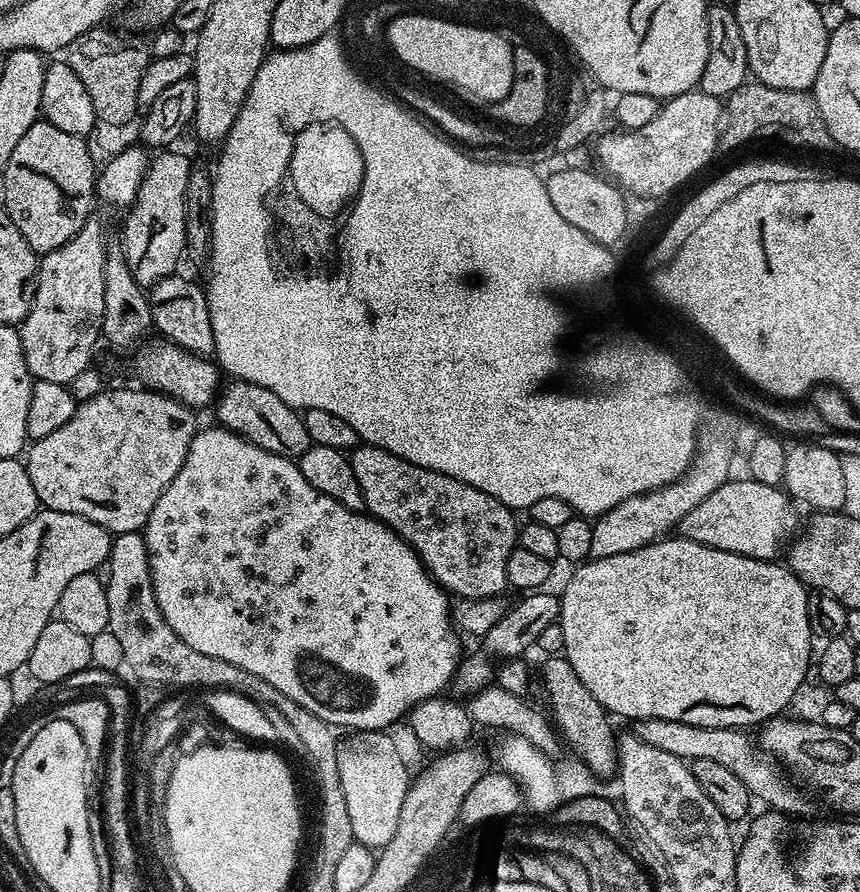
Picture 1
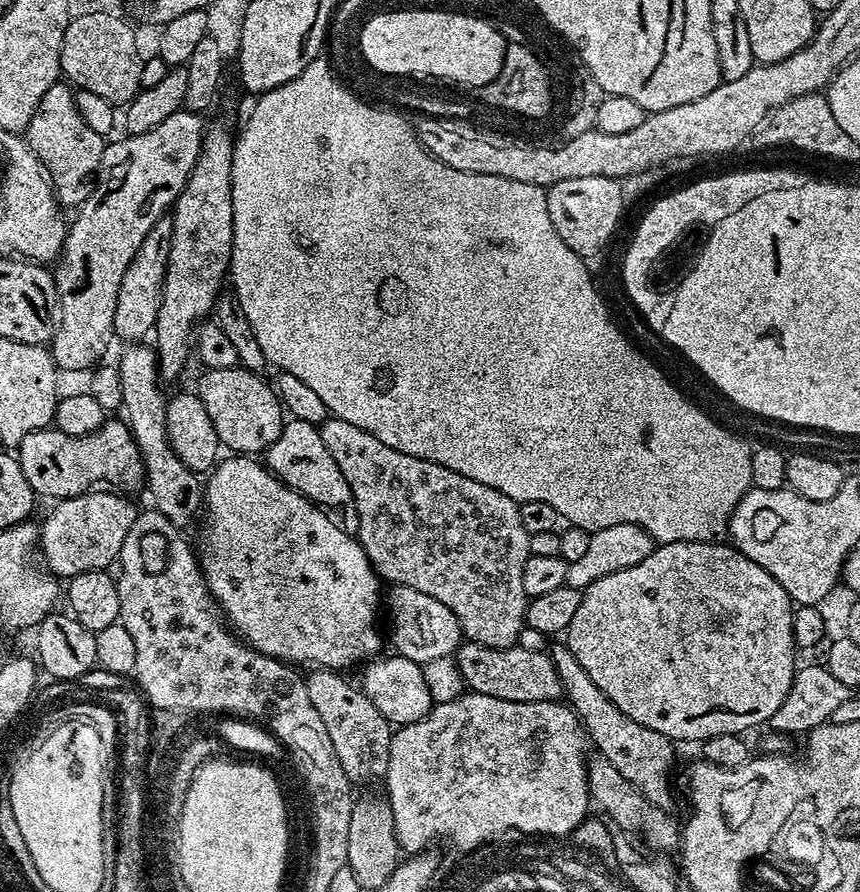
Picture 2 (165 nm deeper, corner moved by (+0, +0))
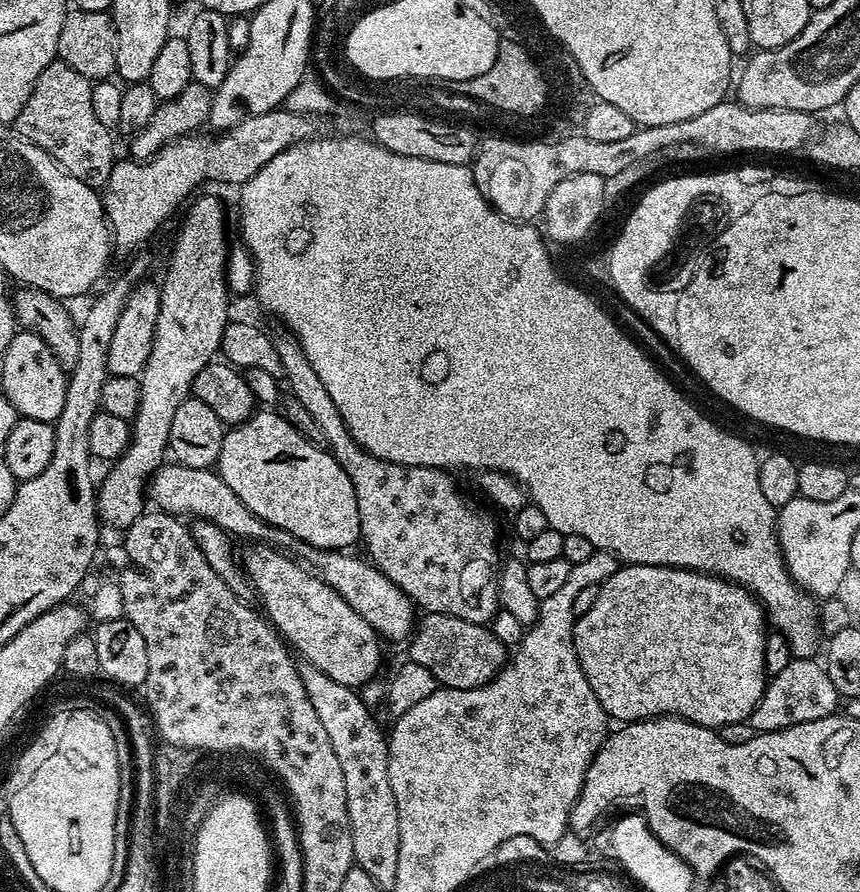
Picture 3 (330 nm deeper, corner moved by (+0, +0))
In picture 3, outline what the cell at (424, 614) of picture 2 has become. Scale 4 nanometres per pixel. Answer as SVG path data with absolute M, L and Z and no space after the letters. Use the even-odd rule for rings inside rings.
M165 462L151 478L150 500L151 503L152 500L156 503L153 505L161 512L168 512L172 516L181 518L192 516L191 518L196 520L208 520L233 538L242 536L246 542L268 544L280 552L286 553L293 560L303 564L308 571L315 572L318 579L329 584L354 611L362 614L362 618L366 618L366 622L370 622L370 626L375 630L377 637L383 638L385 641L387 641L386 639L405 639L404 641L407 641L413 635L414 616L412 620L412 612L414 613L414 605L412 600L397 584L390 582L390 578L386 578L386 574L378 571L375 564L369 562L363 555L361 557L351 556L353 553L348 550L315 548L298 538L294 538L294 534L290 534L286 530L278 530L278 526L270 526L266 522L262 522L262 518L258 518L258 514L250 514L250 510L246 510L246 506L240 501L238 494L234 494L234 490L230 490L230 486L226 486L226 482L222 482L219 472L212 468L191 468L179 462L173 462L173 464L172 462Z

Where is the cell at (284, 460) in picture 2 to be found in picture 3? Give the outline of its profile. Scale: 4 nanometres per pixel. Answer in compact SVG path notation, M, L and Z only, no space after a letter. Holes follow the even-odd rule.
M256 410L241 424L229 427L222 438L222 450L214 468L219 472L222 482L226 482L226 486L238 494L250 514L258 514L262 522L278 526L278 530L286 530L310 546L348 550L353 547L352 543L360 540L358 498L354 498L354 482L350 482L346 470L338 466L327 447L308 440L279 411Z

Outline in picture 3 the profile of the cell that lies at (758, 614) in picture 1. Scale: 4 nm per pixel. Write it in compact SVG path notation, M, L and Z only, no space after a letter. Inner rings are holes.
M624 564L617 567L616 573L606 578L598 590L598 598L594 598L594 606L586 610L586 614L576 617L574 630L574 650L578 654L578 662L586 674L586 682L590 682L590 690L598 694L598 702L602 702L605 712L616 722L633 720L651 720L653 716L680 716L684 720L694 722L703 728L715 728L734 722L745 722L751 717L754 706L764 693L766 673L764 670L764 647L769 629L766 627L766 613L759 600L741 584L733 584L722 576L713 576L706 572L695 572L692 568L671 568L670 566L642 566L641 564Z

